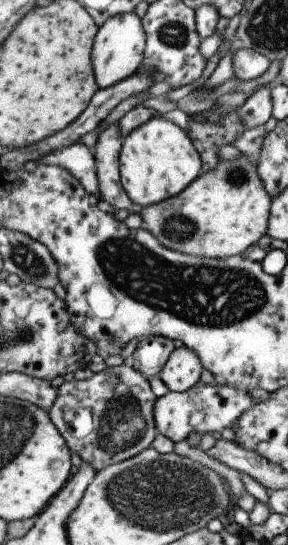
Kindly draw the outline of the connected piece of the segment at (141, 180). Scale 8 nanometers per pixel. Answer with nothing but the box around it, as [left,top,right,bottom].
[119,116,201,207]

